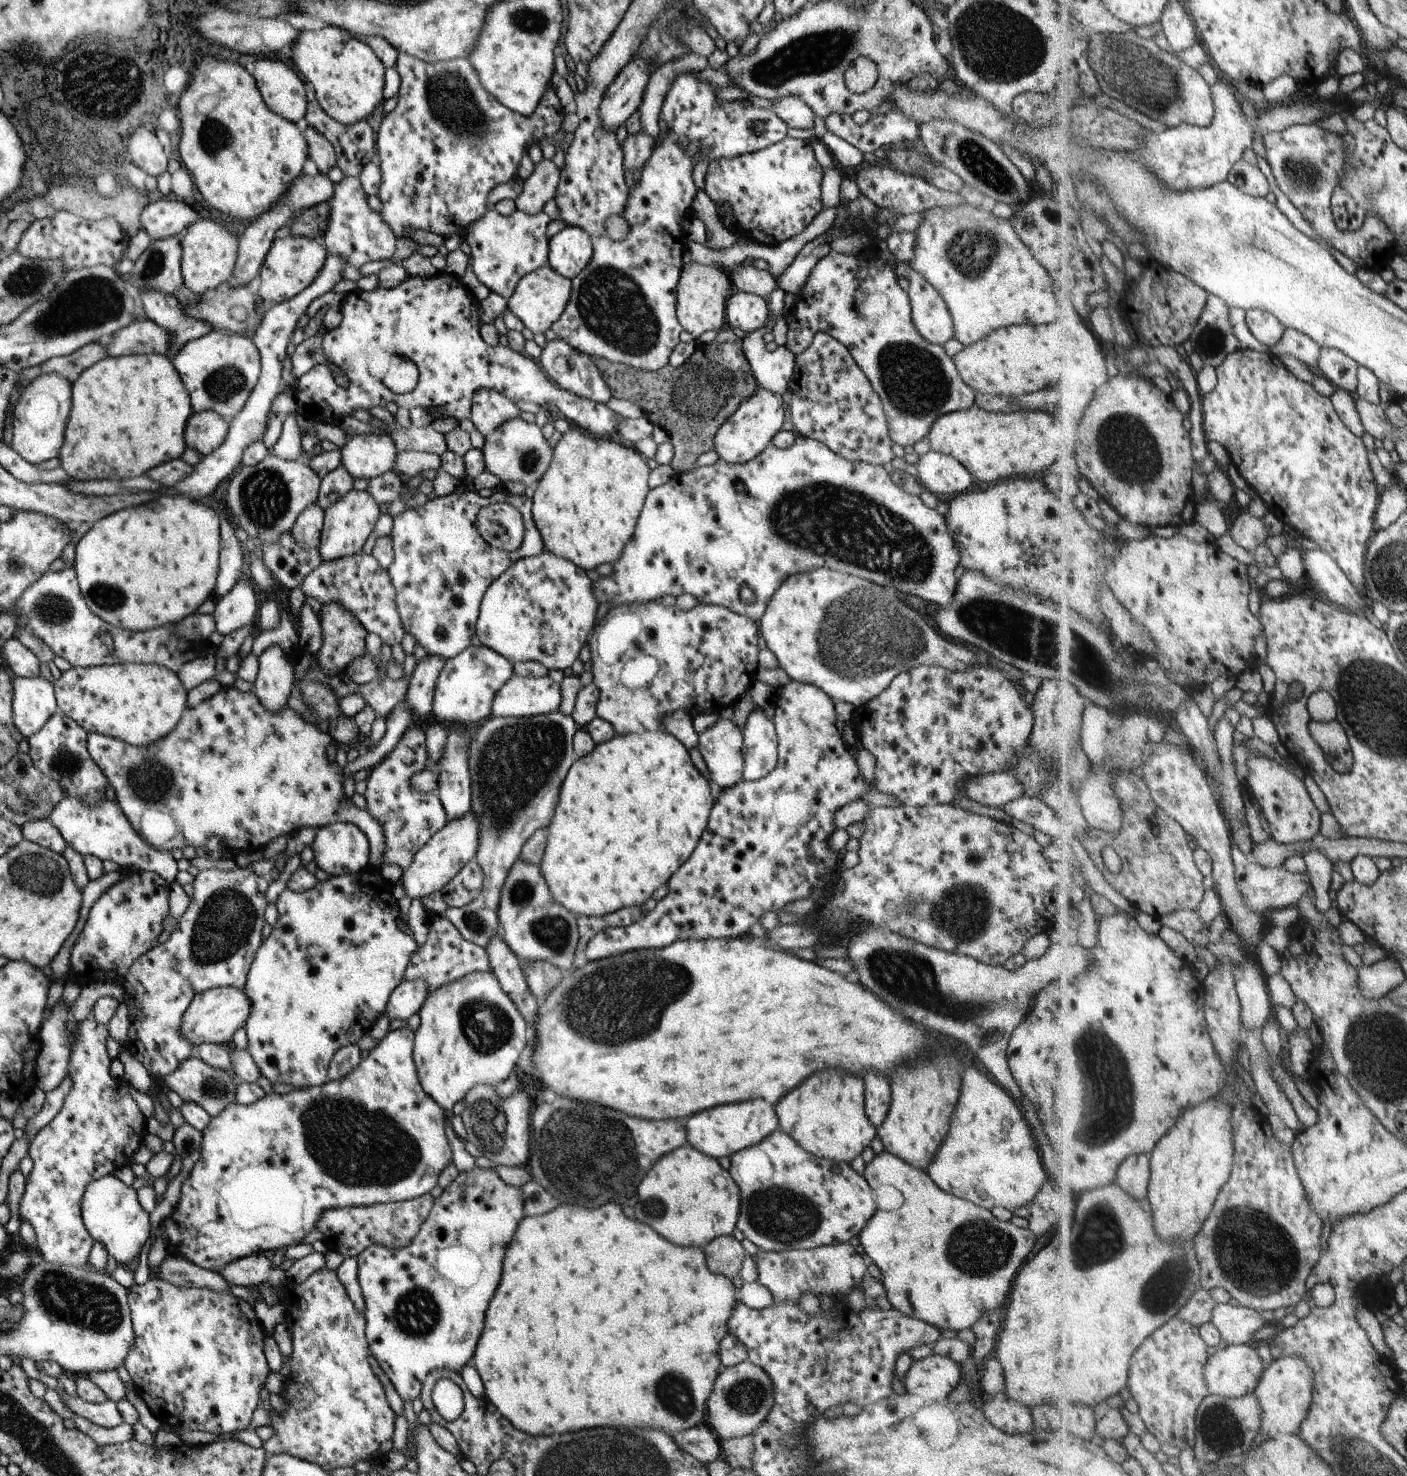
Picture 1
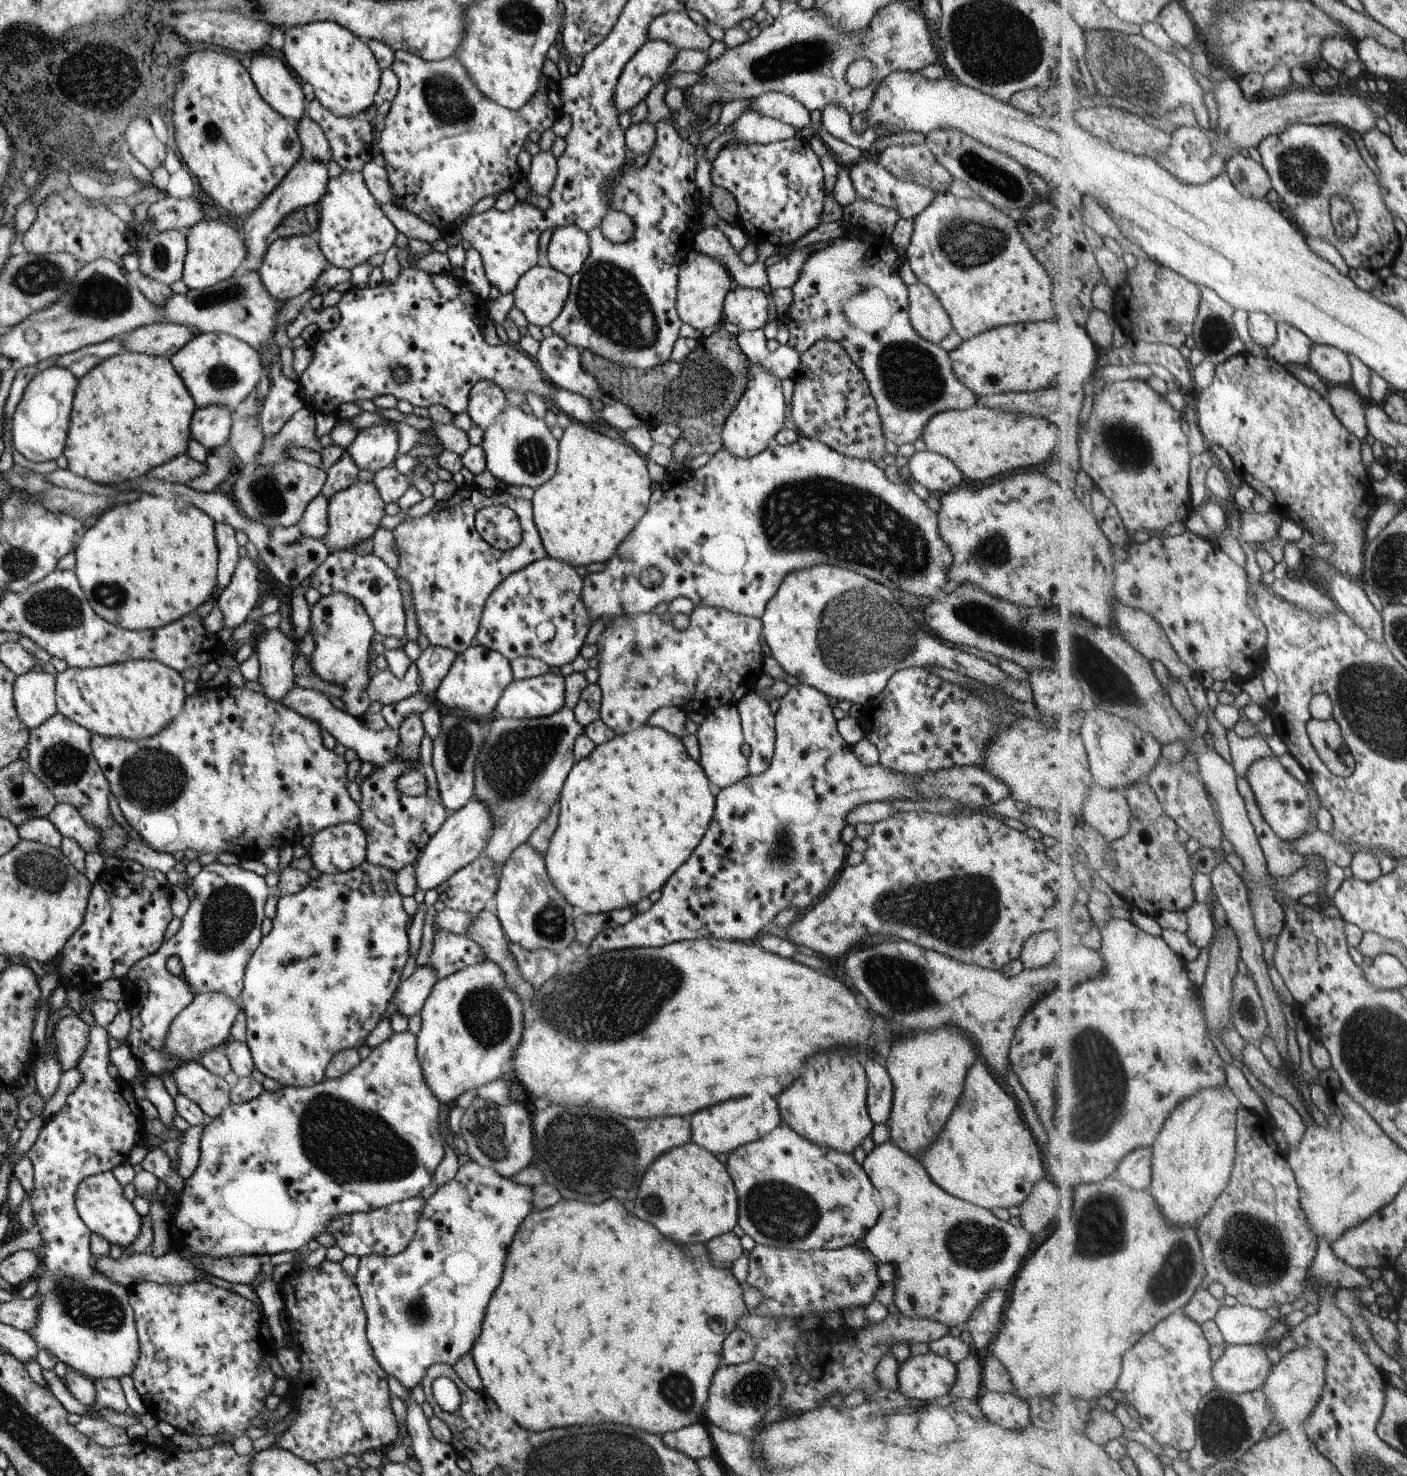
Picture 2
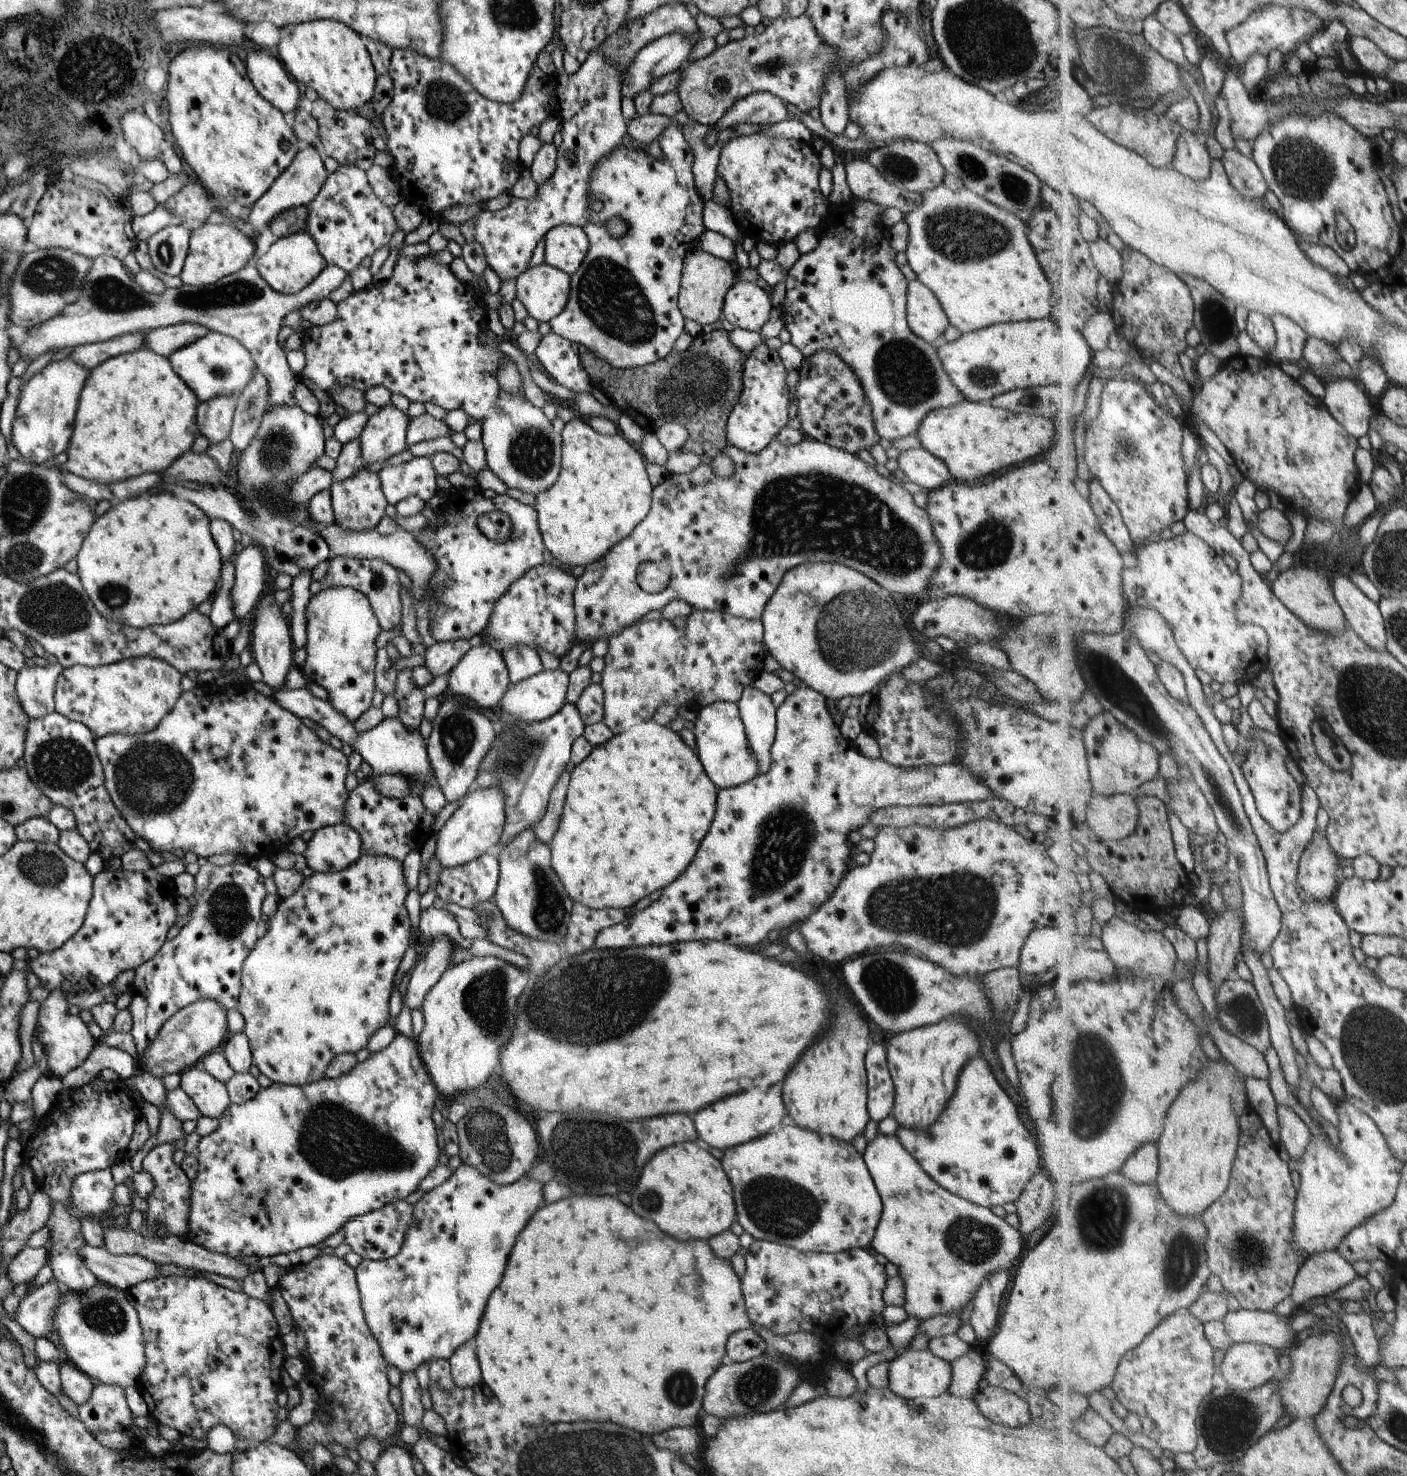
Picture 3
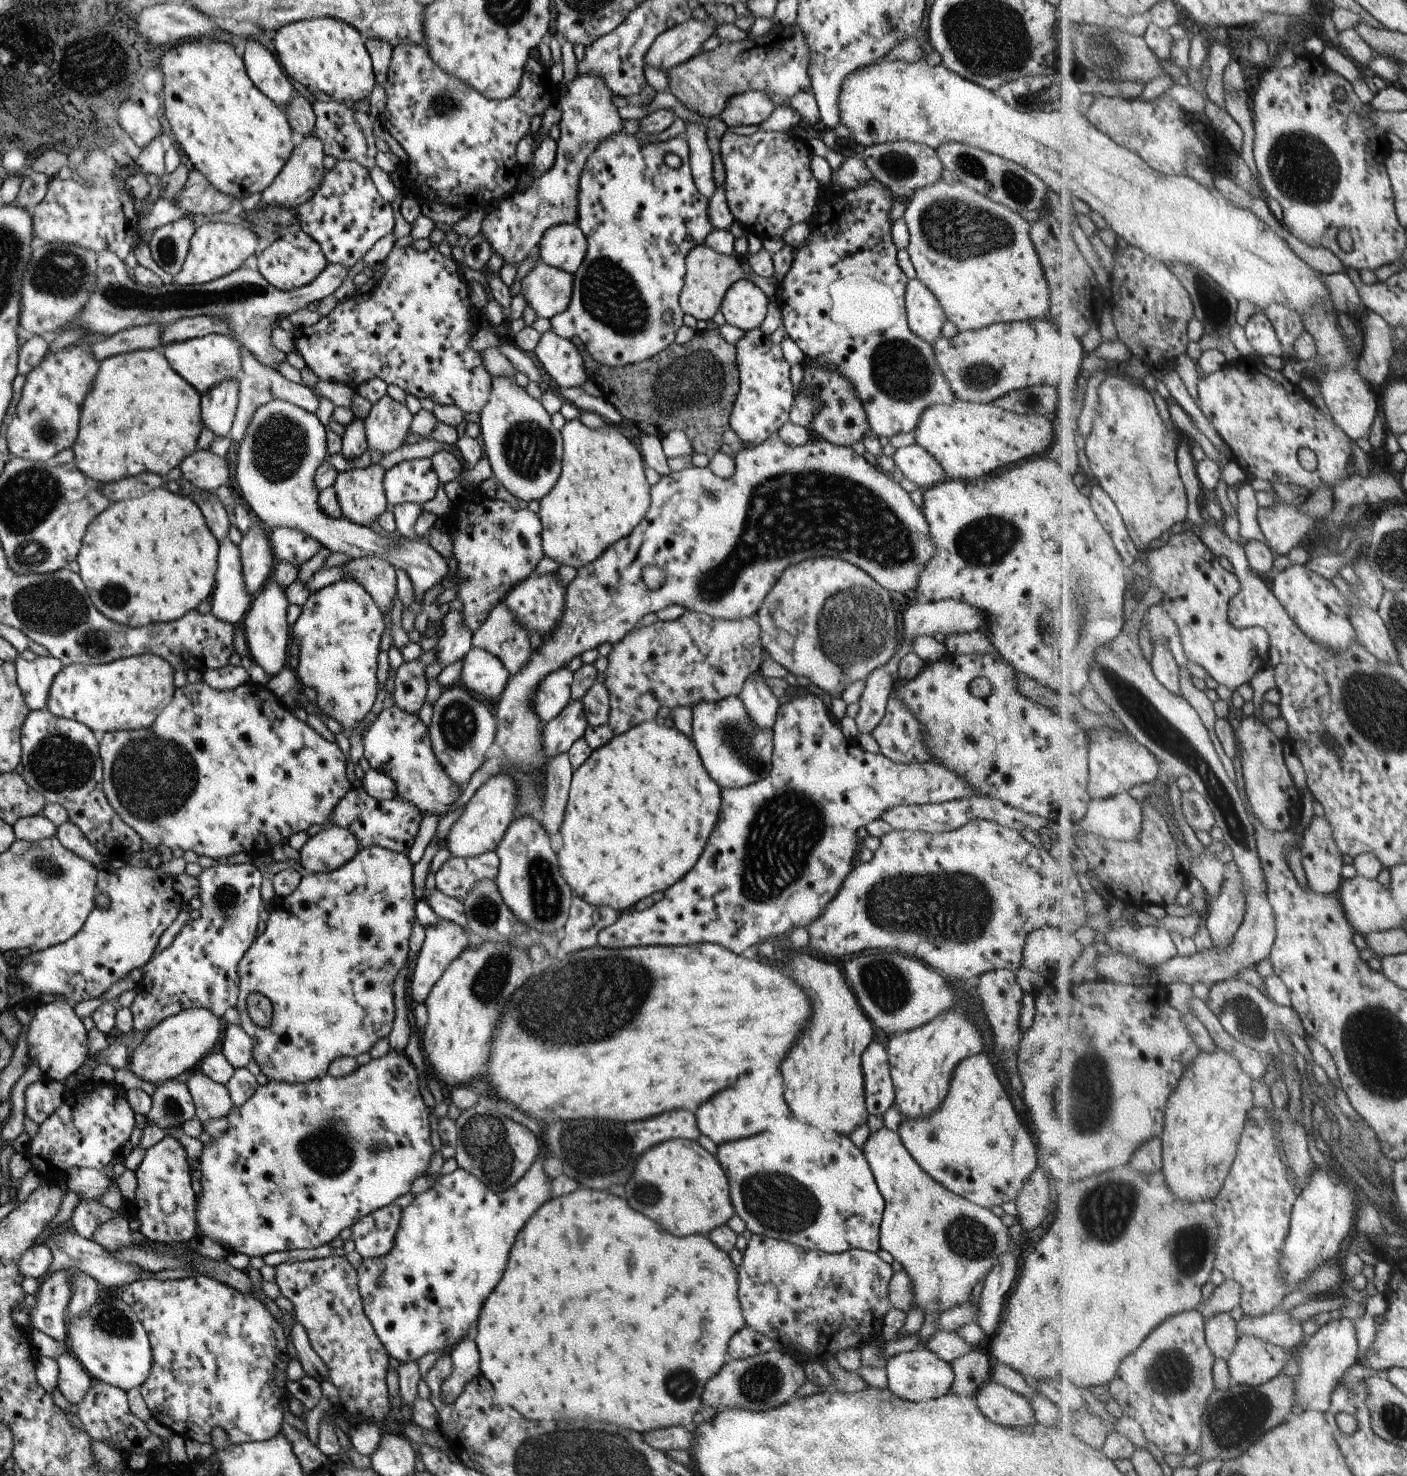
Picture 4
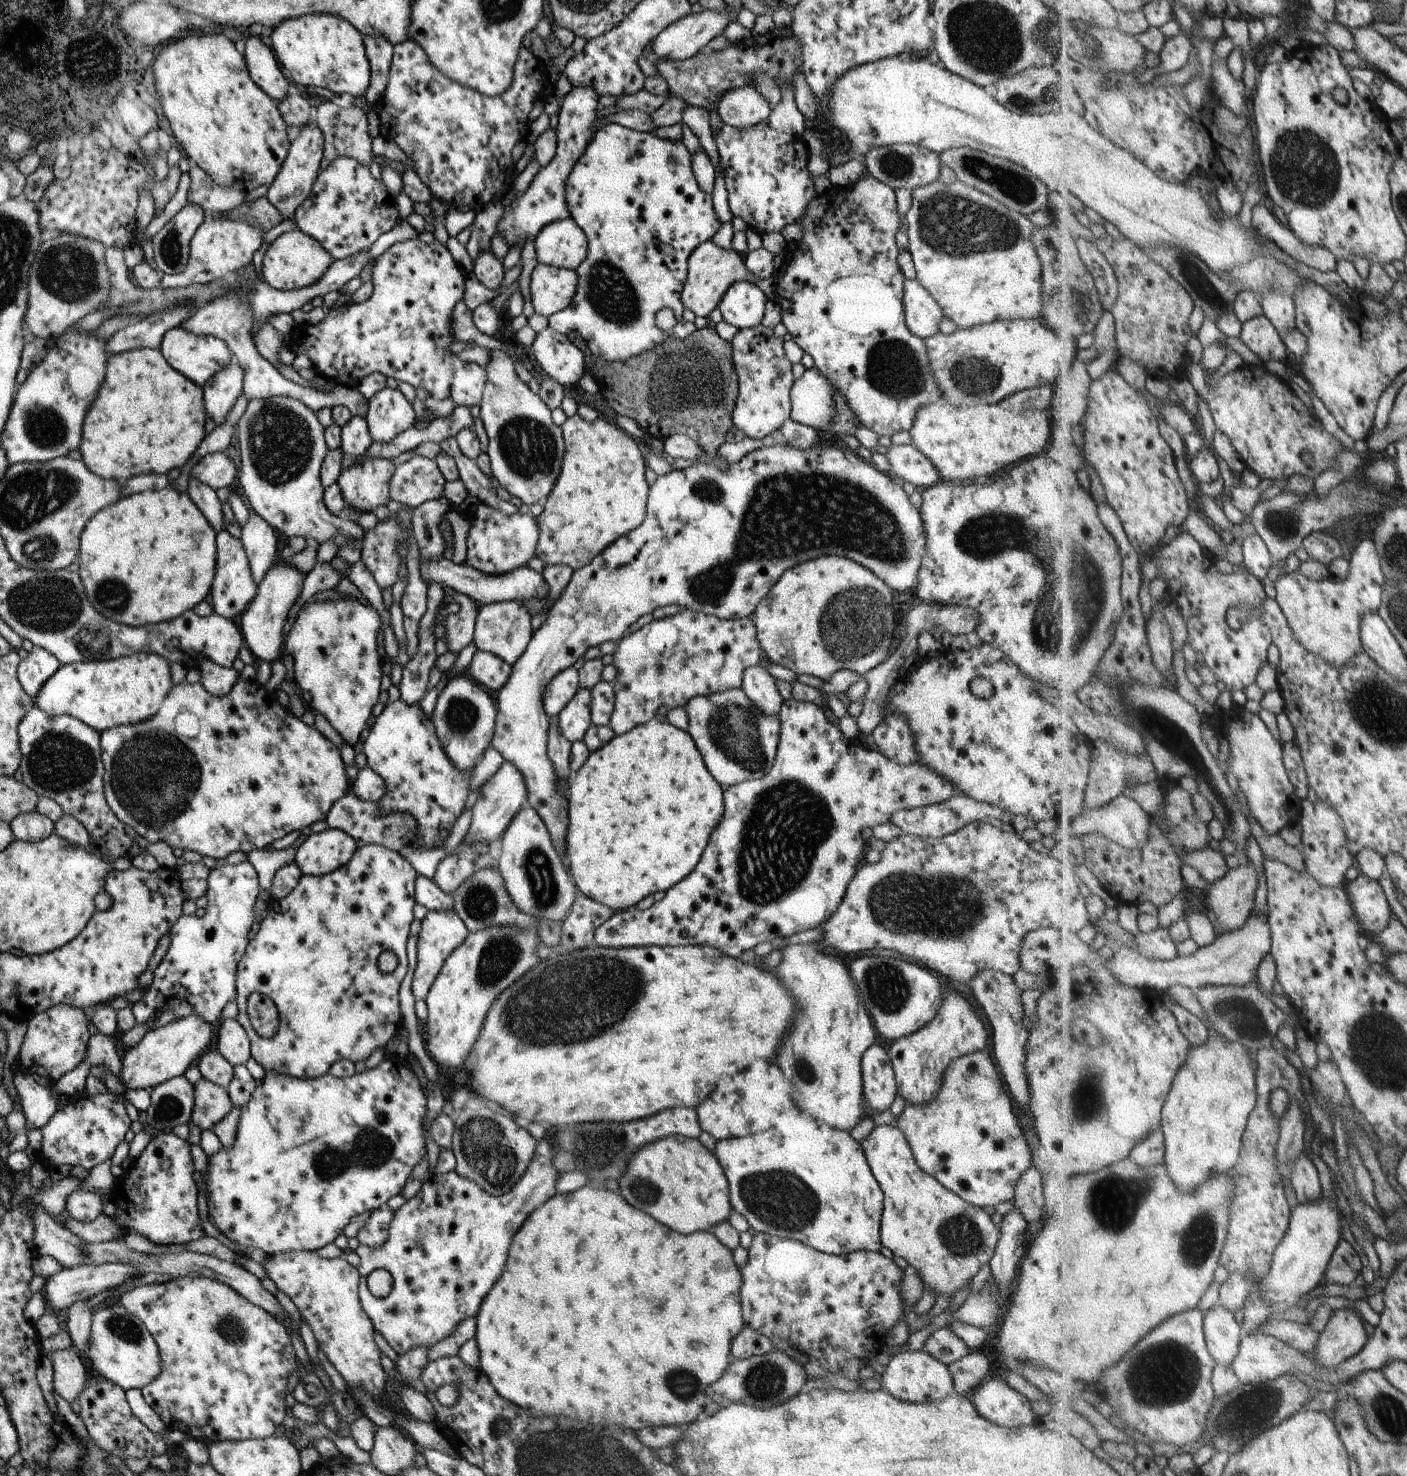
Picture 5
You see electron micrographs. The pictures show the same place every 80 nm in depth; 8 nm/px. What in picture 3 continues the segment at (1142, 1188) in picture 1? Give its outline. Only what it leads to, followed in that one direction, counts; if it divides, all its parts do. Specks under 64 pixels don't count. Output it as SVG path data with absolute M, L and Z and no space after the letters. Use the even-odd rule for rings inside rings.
M1149 1143L1139 1147L1126 1160L1122 1170L1131 1180L1139 1184L1155 1183L1160 1173L1160 1156L1158 1143Z

